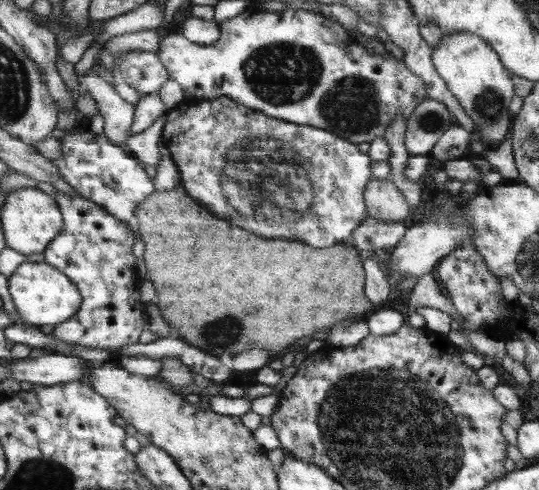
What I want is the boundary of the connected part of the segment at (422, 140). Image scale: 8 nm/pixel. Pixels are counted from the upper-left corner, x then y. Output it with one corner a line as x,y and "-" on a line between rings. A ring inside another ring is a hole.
427,98
406,122
405,146
411,155
431,153
442,135
453,125
446,103

